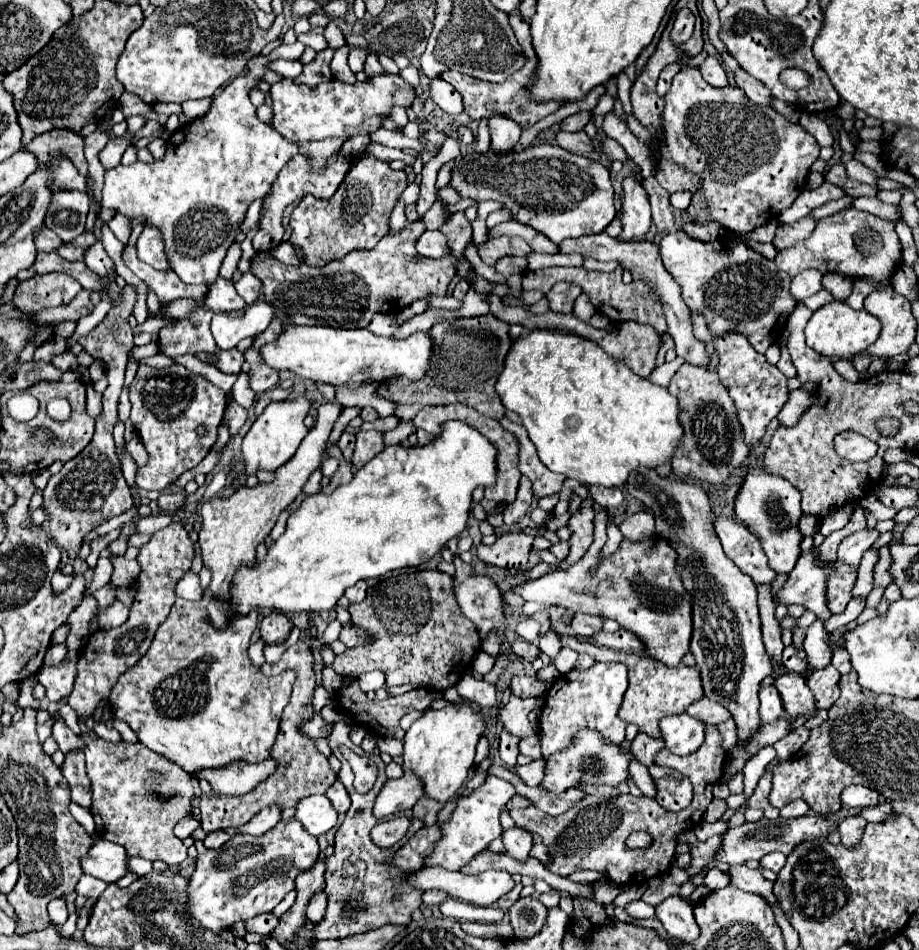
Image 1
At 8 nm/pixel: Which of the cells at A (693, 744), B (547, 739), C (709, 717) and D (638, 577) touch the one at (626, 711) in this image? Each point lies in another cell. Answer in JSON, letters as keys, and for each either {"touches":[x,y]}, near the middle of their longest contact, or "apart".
{"A":{"touches":[667,716]},"B":{"touches":[625,691]},"C":{"touches":[694,702]},"D":{"touches":[661,660]}}

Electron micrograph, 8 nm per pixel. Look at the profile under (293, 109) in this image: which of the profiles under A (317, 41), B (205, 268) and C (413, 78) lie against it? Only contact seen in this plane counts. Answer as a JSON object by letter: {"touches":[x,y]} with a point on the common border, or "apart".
{"A":"apart","B":{"touches":[306,142]},"C":{"touches":[406,82]}}

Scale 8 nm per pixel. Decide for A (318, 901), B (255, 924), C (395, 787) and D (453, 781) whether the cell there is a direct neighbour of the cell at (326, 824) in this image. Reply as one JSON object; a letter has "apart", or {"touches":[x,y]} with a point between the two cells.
{"A":"apart","B":"apart","C":"apart","D":"apart"}

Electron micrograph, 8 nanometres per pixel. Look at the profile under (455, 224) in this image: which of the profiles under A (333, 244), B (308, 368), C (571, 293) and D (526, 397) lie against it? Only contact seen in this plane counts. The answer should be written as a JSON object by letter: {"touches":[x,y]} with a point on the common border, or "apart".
{"A":{"touches":[346,254]},"B":{"touches":[343,327]},"C":"apart","D":"apart"}

